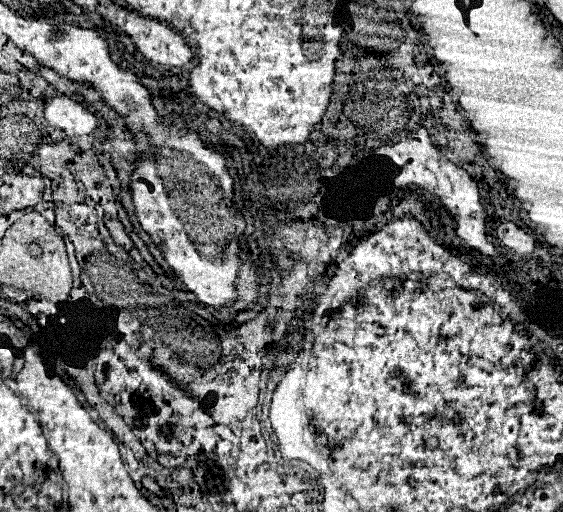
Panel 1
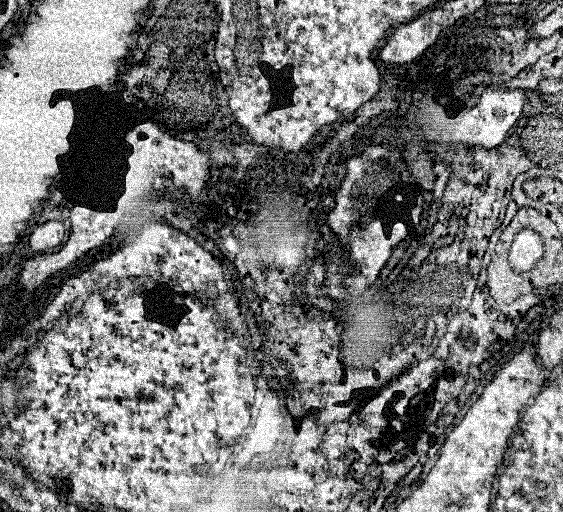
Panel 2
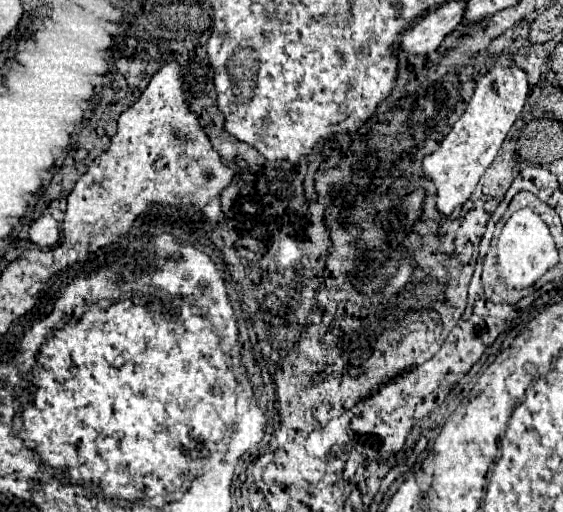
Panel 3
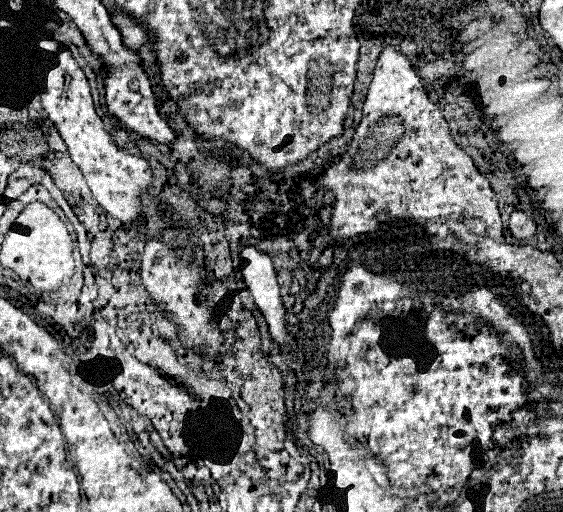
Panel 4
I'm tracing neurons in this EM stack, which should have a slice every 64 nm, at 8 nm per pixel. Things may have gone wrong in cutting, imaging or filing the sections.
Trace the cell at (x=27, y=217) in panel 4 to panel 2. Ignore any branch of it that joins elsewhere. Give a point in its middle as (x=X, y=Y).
(x=527, y=248)

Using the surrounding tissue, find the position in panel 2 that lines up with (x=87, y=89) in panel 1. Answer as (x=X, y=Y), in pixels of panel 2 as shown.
(x=475, y=89)

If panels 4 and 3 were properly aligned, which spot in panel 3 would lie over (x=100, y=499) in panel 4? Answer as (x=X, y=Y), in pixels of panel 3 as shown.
(x=462, y=499)

